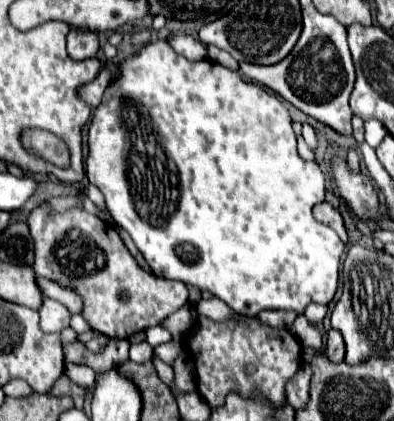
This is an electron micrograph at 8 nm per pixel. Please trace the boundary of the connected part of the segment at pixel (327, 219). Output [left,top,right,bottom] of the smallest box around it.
[314,201,348,243]

